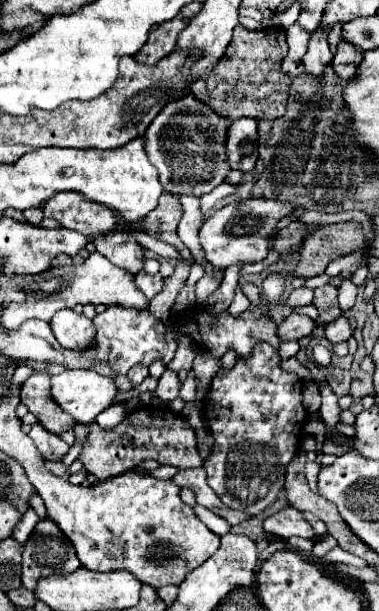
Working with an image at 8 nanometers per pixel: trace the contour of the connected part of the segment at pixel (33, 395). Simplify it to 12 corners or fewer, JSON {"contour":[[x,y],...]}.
{"contour":[[33,373],[21,403],[55,435],[77,421],[49,395],[49,375]]}

